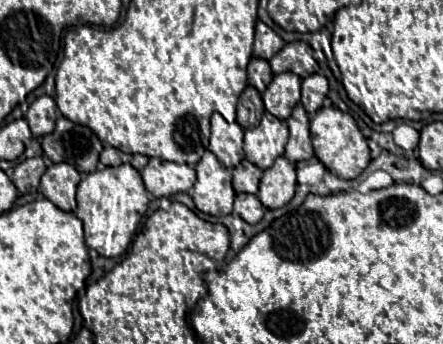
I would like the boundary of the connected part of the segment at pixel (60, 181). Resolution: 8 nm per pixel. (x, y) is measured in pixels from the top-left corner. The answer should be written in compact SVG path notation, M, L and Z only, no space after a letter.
M67 162L53 164L41 176L41 194L47 200L51 200L57 208L71 212L75 206L75 188L79 180L81 176L71 164Z

